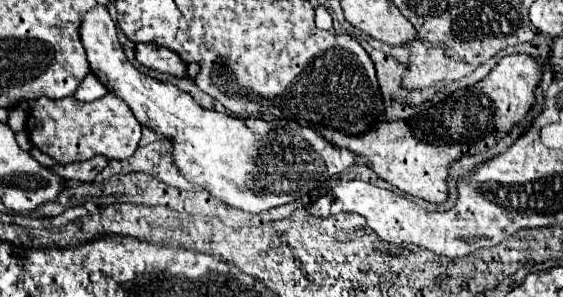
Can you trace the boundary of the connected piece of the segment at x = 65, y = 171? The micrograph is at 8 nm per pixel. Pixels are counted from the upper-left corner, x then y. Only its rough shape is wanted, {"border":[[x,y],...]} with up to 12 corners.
{"border":[[105,156],[53,166],[65,180],[93,182],[109,164]]}

